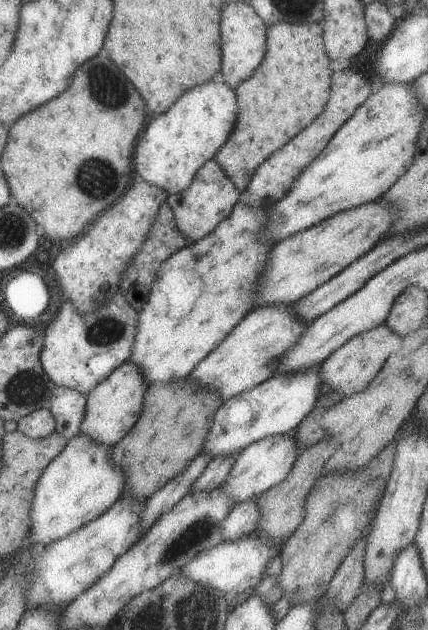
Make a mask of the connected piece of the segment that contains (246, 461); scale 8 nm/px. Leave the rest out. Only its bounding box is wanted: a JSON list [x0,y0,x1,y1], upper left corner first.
[219,429,300,505]

